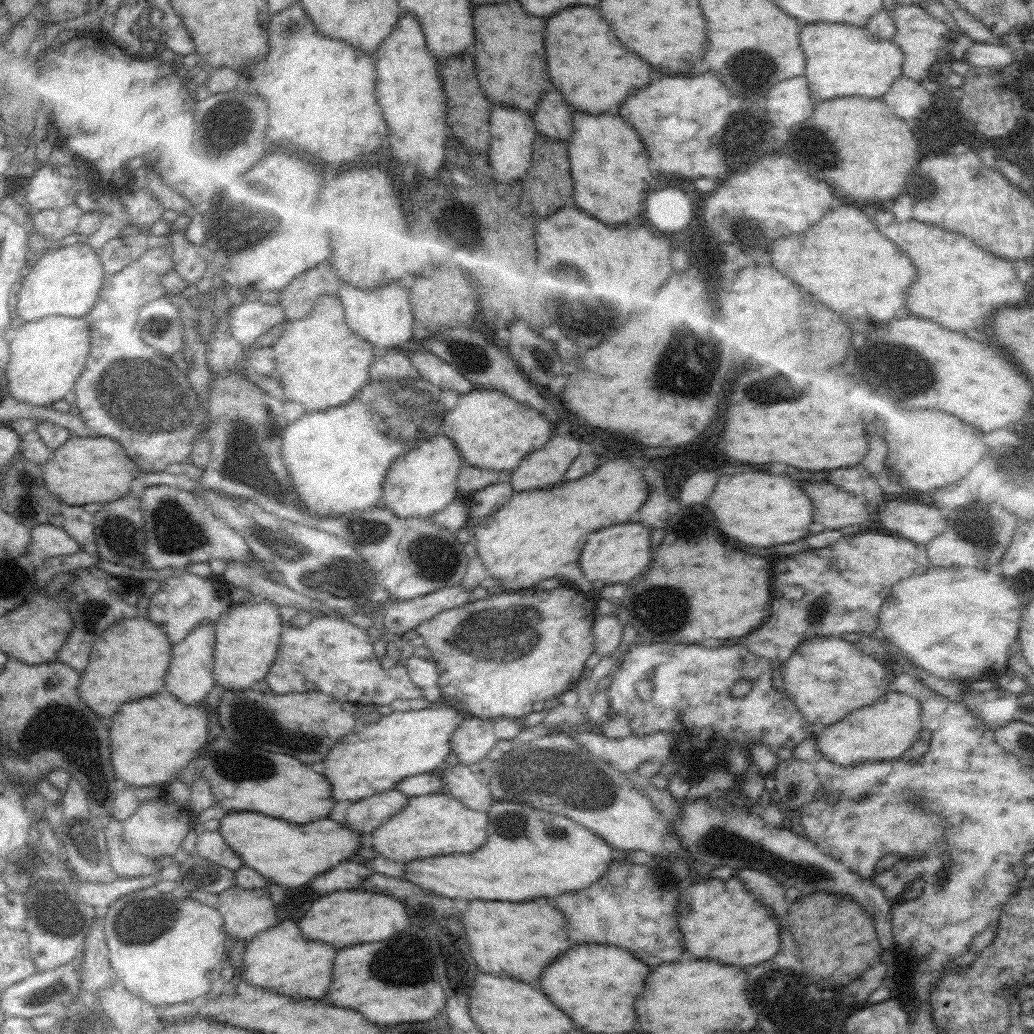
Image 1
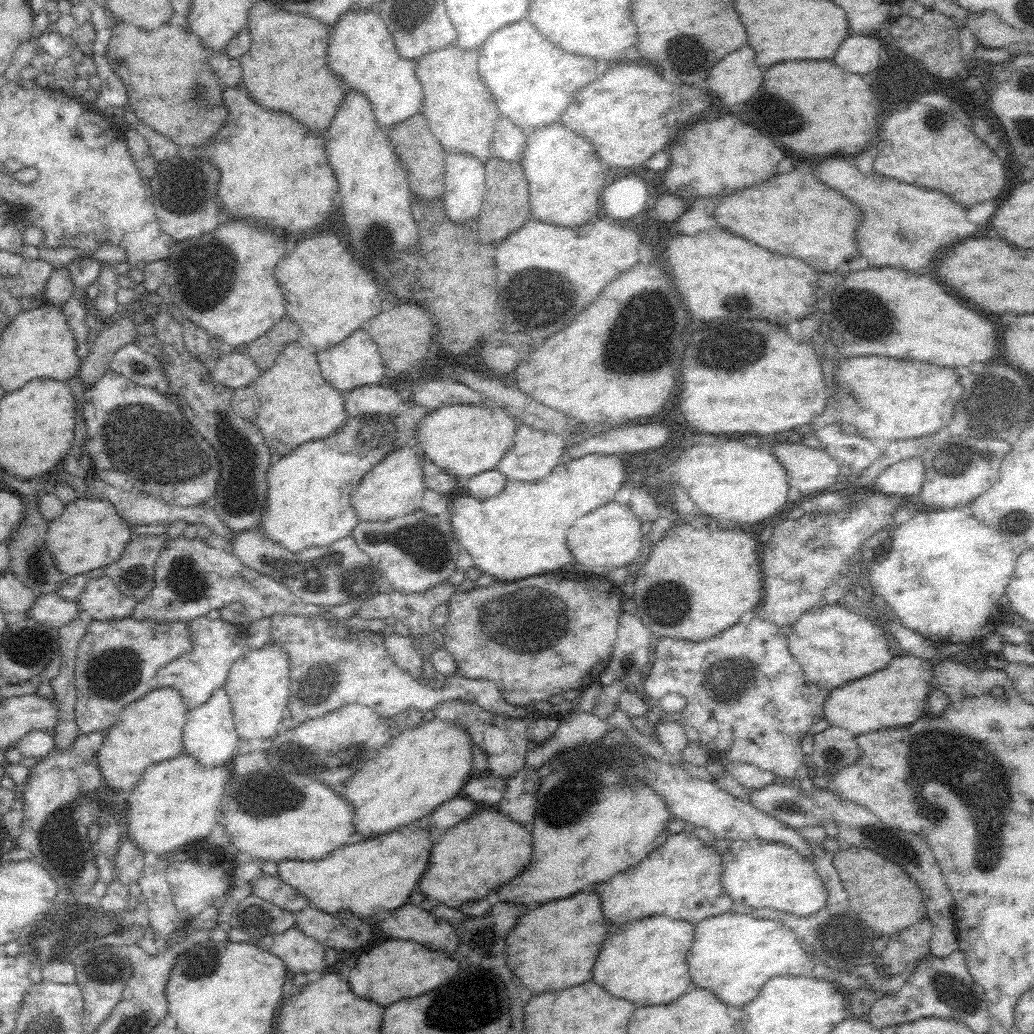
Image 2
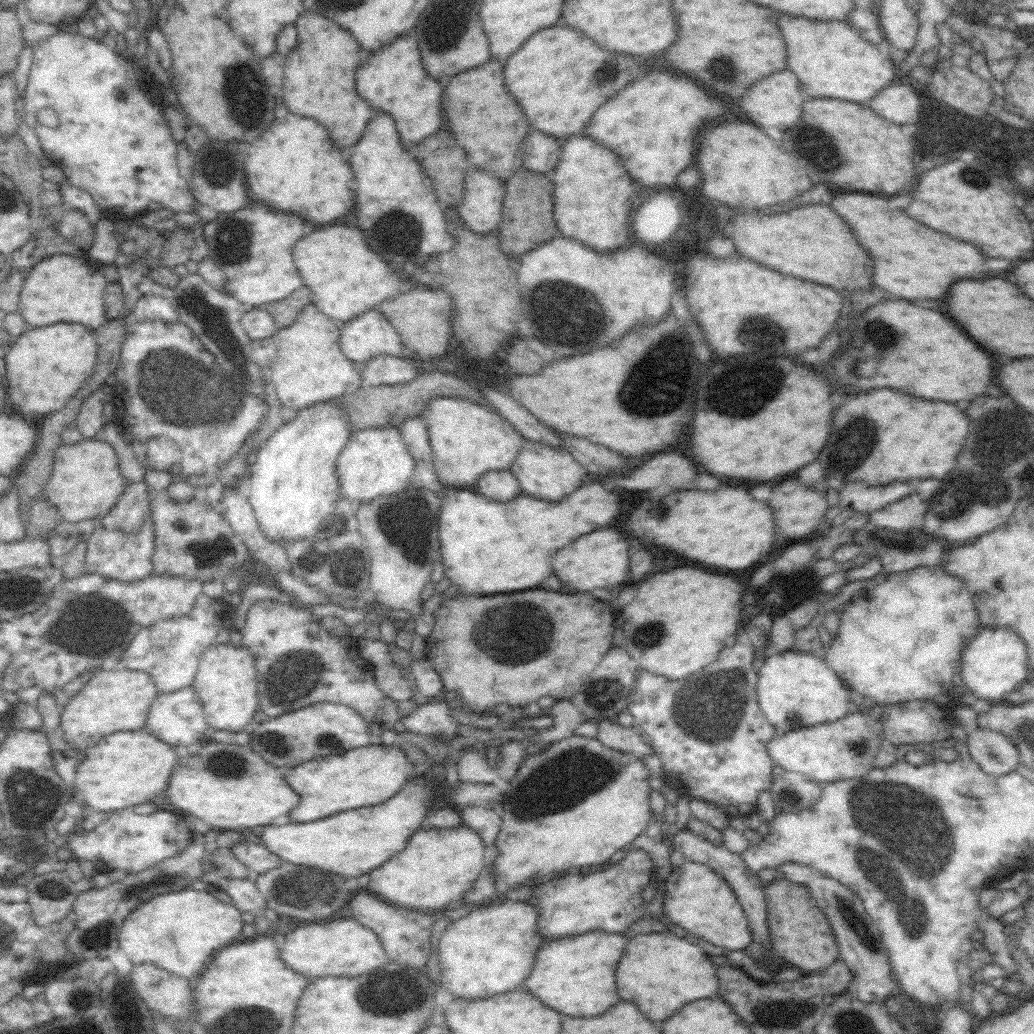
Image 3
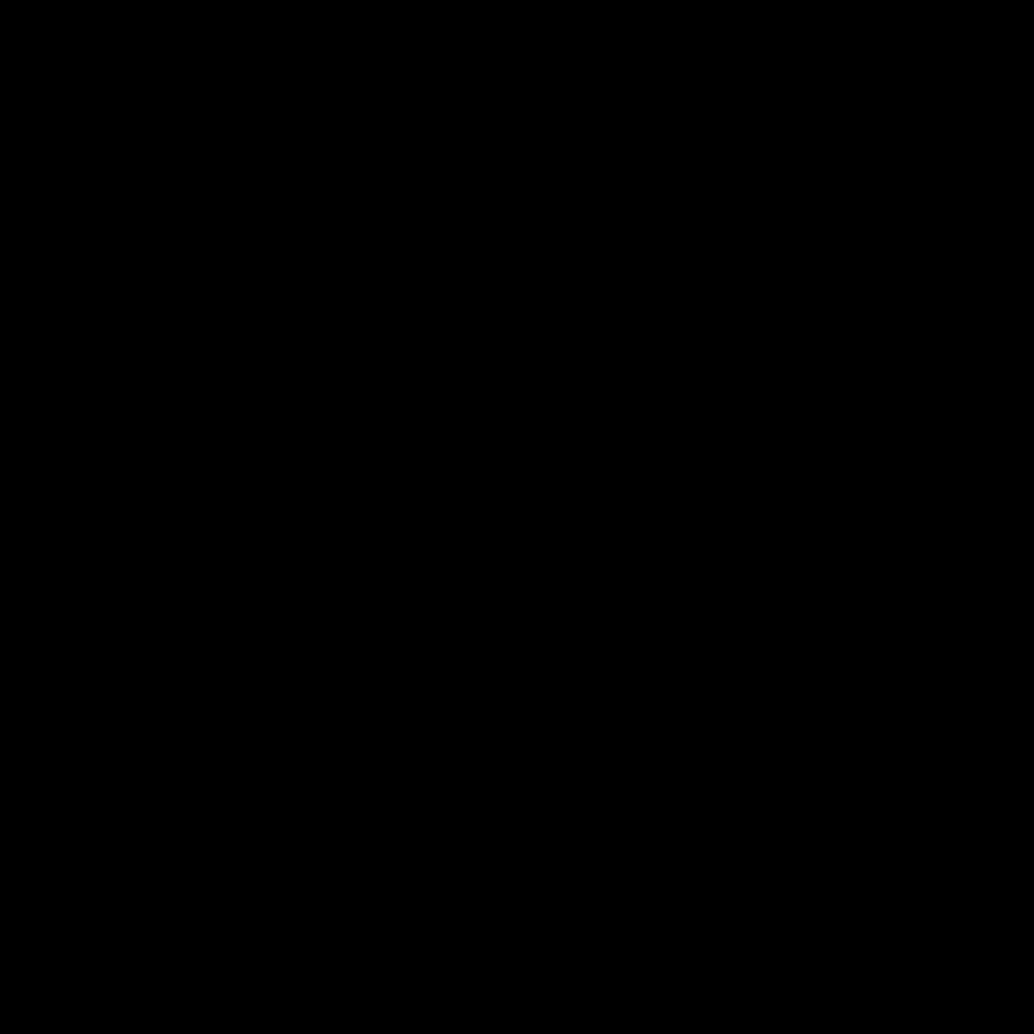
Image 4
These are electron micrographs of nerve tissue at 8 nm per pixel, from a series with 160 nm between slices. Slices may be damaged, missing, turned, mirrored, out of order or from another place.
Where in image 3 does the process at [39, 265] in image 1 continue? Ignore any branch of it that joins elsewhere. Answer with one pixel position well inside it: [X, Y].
[68, 290]

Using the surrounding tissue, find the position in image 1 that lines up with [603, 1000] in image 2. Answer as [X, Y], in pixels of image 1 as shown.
[535, 1014]

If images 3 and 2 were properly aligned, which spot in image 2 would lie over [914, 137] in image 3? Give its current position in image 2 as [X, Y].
[871, 86]

